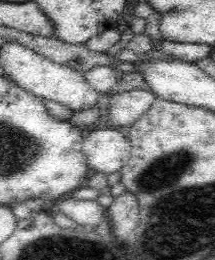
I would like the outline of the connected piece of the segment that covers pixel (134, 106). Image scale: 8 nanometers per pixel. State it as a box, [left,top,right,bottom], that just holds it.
[109,89,156,128]

